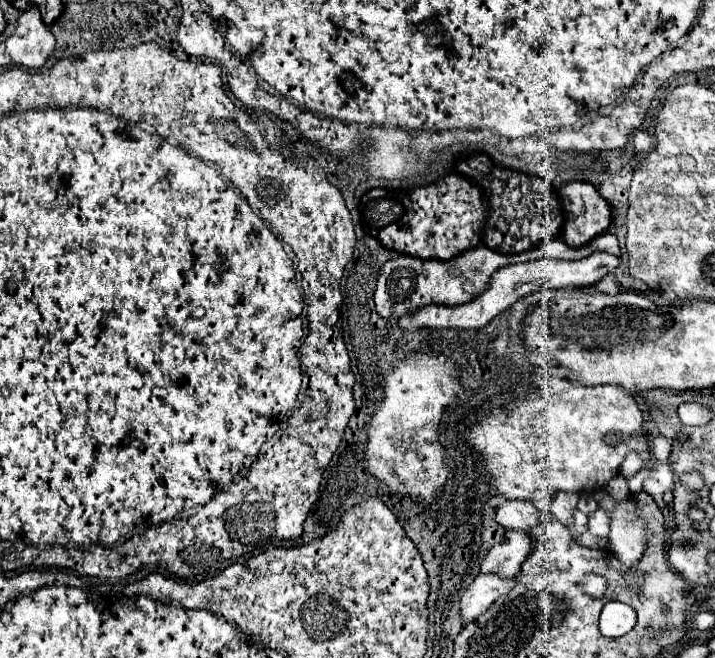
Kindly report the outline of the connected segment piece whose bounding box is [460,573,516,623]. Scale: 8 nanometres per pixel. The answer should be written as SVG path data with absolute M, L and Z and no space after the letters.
M494 573L478 575L462 597L462 603L460 603L462 619L466 623L476 619L490 605L494 605L502 595L506 595L510 589L514 589L514 585L516 585L516 577L502 579L500 575L494 575Z

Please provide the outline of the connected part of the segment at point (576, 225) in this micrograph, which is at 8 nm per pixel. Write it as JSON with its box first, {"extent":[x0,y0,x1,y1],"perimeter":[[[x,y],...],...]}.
{"extent":[560,183,610,247],"perimeter":[[[566,183],[560,187],[560,199],[562,199],[562,215],[566,213],[566,219],[562,223],[562,241],[566,241],[570,247],[582,247],[582,243],[588,243],[592,237],[604,233],[610,225],[610,207],[600,197],[600,193],[590,183]]]}

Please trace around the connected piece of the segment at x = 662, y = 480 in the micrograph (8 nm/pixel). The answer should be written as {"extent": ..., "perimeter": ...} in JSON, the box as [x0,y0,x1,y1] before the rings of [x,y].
{"extent":[644,461,674,497],"perimeter":[[[670,461],[666,463],[656,463],[654,465],[656,473],[652,479],[644,481],[644,489],[654,497],[654,495],[664,495],[666,491],[672,491],[674,487],[674,477],[670,471]]]}

